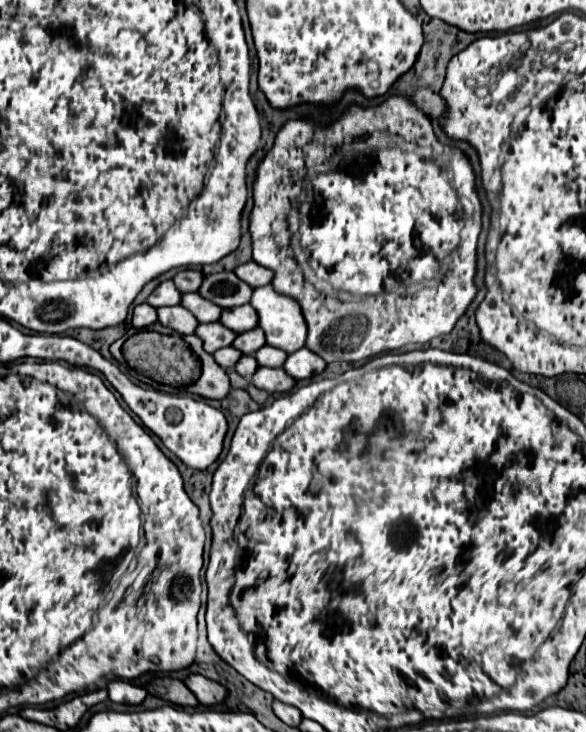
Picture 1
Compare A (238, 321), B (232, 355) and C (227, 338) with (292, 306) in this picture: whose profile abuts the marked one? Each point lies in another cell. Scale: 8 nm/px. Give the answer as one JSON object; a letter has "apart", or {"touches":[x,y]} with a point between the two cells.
{"A":{"touches":[256,313]},"B":"apart","C":"apart"}

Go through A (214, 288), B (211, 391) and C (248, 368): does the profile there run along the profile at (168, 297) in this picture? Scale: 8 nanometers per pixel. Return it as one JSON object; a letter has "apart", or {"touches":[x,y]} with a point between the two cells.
{"A":"apart","B":"apart","C":"apart"}

